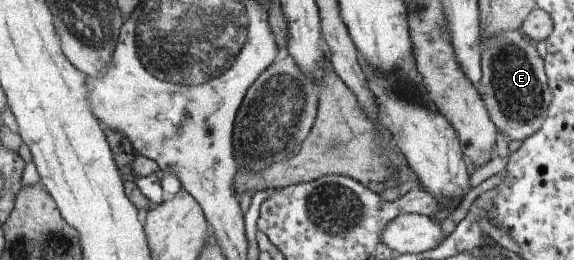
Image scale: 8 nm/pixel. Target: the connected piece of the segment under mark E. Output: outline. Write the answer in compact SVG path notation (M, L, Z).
M505 31L484 41L480 64L481 79L476 88L494 127L508 141L528 138L541 126L552 101L548 77L542 71L542 59L536 49L520 33Z

